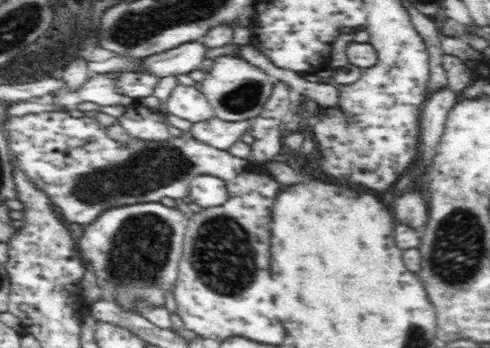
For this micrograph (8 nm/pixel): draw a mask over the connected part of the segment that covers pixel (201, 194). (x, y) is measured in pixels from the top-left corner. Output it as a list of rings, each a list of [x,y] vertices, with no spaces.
[[[208,175],[196,176],[190,182],[189,196],[192,202],[202,206],[203,209],[225,204],[228,200],[225,182]]]

